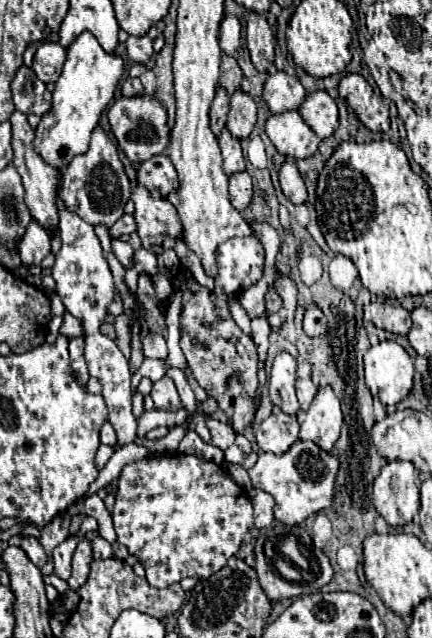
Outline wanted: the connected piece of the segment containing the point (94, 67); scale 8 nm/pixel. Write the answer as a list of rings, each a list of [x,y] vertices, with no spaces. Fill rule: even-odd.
[[[83,31],[67,47],[67,59],[53,91],[53,111],[41,117],[41,123],[35,131],[35,151],[49,165],[65,169],[75,155],[81,155],[89,149],[91,131],[97,127],[103,109],[113,99],[123,69],[123,59],[115,53],[107,53],[89,31]]]

